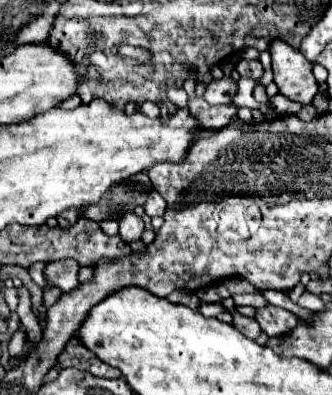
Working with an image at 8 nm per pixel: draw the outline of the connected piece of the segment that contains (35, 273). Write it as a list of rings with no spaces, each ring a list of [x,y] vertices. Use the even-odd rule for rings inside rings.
[[[37,262],[31,265],[28,269],[31,278],[40,288],[44,288],[46,286],[46,280],[43,280],[44,278],[42,275],[45,265],[47,265],[47,263]]]

